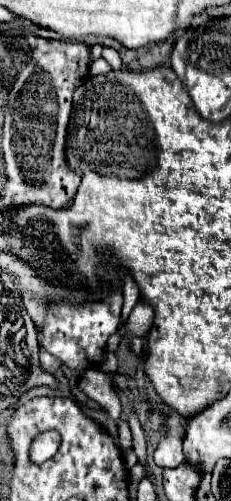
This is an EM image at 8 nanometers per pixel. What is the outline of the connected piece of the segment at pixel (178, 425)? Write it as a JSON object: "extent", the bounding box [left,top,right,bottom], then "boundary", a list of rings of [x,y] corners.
{"extent":[152,411,184,469],"boundary":[[[172,411],[168,415],[168,427],[164,437],[160,439],[152,461],[154,465],[158,465],[160,469],[170,469],[170,467],[178,467],[180,463],[184,463],[184,455],[182,455],[182,435],[184,435],[184,419],[182,415],[178,415],[176,411]]]}

